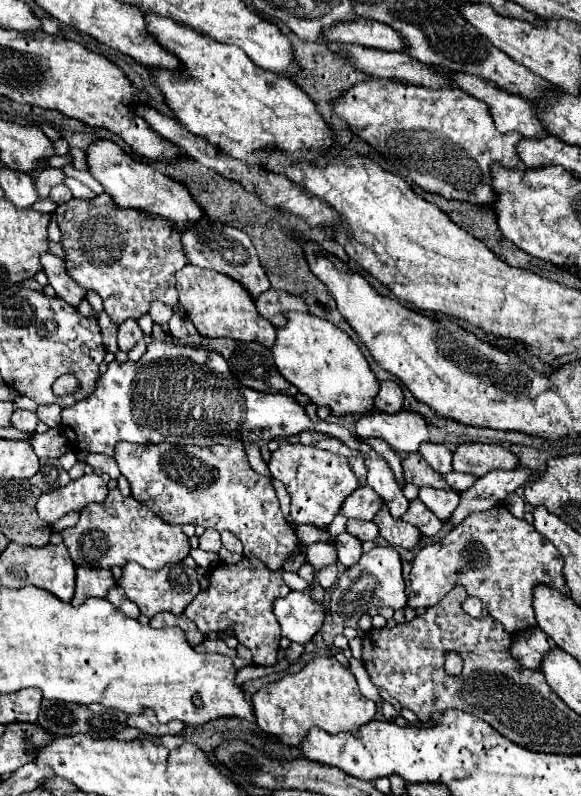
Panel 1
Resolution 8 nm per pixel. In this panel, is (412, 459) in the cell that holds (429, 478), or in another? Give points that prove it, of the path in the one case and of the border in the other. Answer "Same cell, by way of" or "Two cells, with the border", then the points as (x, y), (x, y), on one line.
Same cell, by way of (425, 478)

